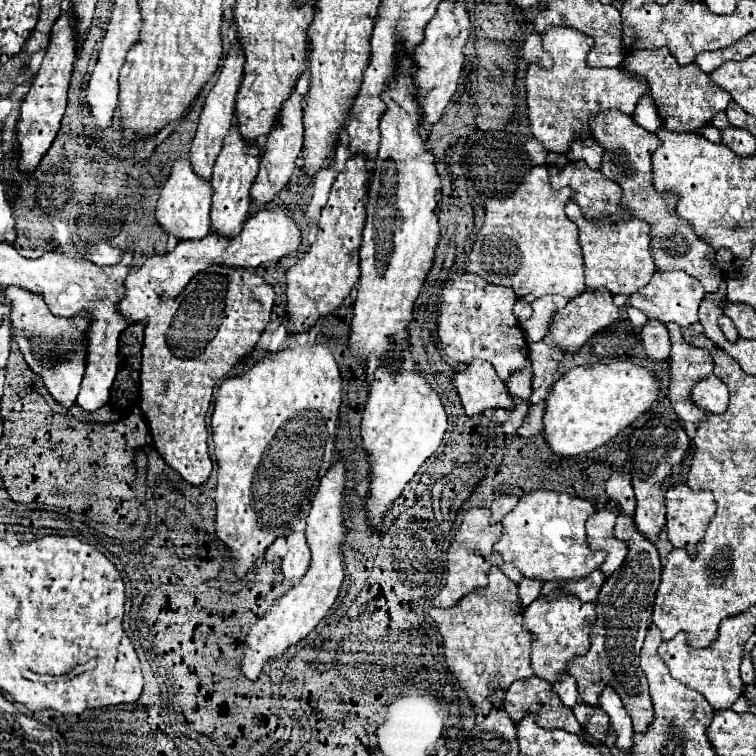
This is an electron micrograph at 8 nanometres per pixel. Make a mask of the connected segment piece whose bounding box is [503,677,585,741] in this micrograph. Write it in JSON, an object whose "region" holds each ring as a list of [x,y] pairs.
{"region":[[[539,677],[513,683],[505,693],[503,709],[515,723],[527,715],[535,715],[535,723],[539,727],[563,729],[585,741],[583,729],[573,717],[573,711],[561,703],[559,695],[553,691],[553,685],[549,681],[541,681]]]}

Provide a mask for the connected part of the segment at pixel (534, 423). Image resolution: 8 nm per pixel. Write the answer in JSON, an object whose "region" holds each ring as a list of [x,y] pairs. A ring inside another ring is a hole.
{"region":[[[543,403],[531,405],[527,417],[523,419],[523,425],[517,429],[517,435],[521,437],[531,437],[531,435],[541,435],[541,425],[543,425]]]}

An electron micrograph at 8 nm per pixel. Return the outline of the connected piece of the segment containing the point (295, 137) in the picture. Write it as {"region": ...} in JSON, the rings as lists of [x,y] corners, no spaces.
{"region":[[[293,91],[293,95],[285,101],[281,115],[279,115],[279,125],[273,127],[273,131],[267,137],[261,163],[259,163],[259,173],[257,179],[251,187],[251,215],[261,211],[267,203],[271,203],[279,191],[289,183],[289,177],[297,165],[297,157],[303,149],[303,117],[301,117],[301,107],[303,107],[303,97]]]}

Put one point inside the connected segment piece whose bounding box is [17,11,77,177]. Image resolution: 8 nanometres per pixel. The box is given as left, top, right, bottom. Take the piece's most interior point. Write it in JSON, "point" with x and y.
{"point":[41,111]}

